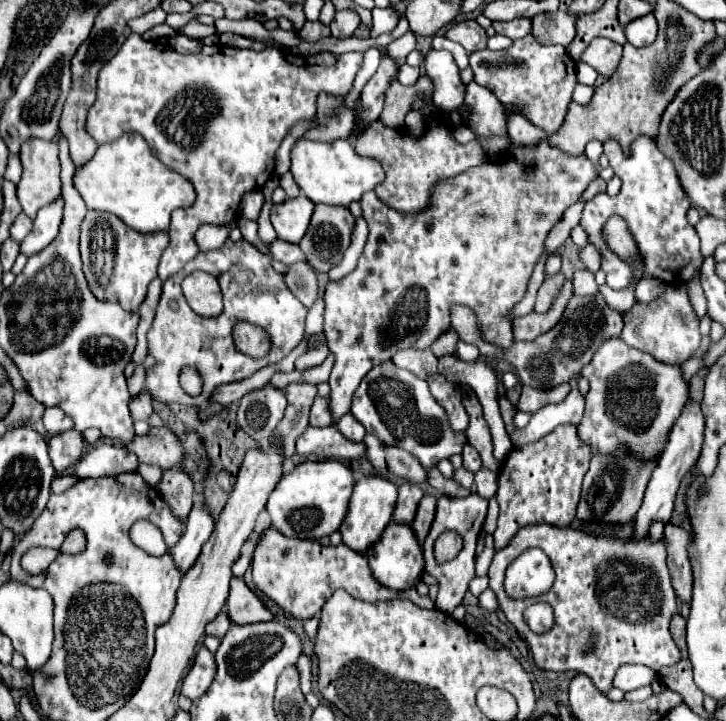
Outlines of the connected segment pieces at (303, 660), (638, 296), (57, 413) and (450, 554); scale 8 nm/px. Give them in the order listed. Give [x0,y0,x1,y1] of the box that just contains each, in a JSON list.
[[297,655,311,693],[635,279,666,303],[43,407,73,433],[437,533,461,561]]

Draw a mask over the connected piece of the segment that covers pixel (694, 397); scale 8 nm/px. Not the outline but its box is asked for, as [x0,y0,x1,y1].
[691,369,709,403]

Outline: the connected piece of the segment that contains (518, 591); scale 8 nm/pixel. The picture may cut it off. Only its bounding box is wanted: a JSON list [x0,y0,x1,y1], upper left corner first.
[507,549,555,599]

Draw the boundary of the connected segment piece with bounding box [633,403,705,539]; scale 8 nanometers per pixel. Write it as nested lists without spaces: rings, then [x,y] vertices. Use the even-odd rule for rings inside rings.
[[[687,403],[679,415],[679,419],[675,421],[671,433],[669,433],[669,443],[663,451],[663,455],[659,457],[659,463],[651,475],[651,481],[647,485],[647,491],[645,491],[645,499],[643,499],[643,505],[641,509],[637,511],[637,525],[635,525],[635,533],[633,537],[635,539],[641,539],[647,535],[649,531],[649,525],[653,519],[671,519],[673,515],[673,509],[675,509],[675,497],[677,497],[677,491],[679,491],[679,485],[685,477],[685,473],[695,465],[699,453],[701,453],[701,445],[703,445],[703,431],[705,431],[705,417],[703,417],[703,411],[699,405],[693,405],[693,403]]]

